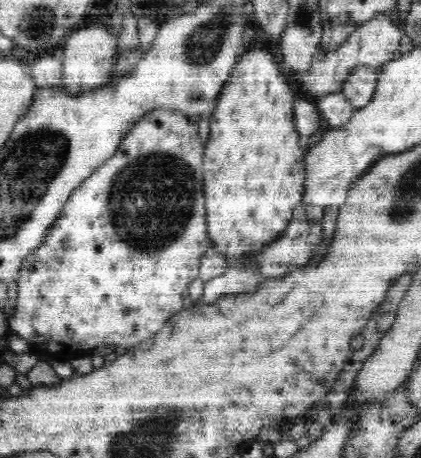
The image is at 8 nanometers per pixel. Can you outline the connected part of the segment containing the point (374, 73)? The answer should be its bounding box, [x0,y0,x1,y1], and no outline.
[341,66,380,108]

